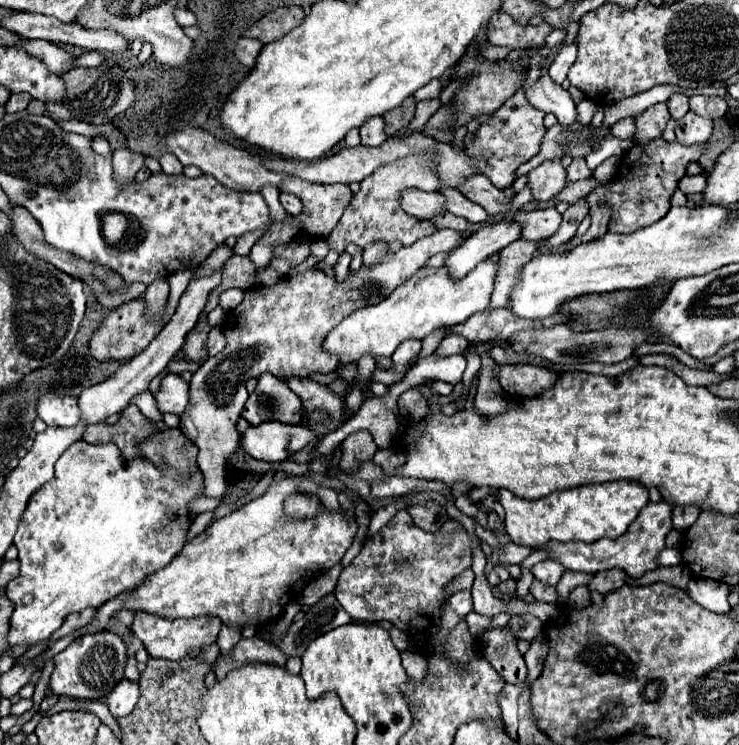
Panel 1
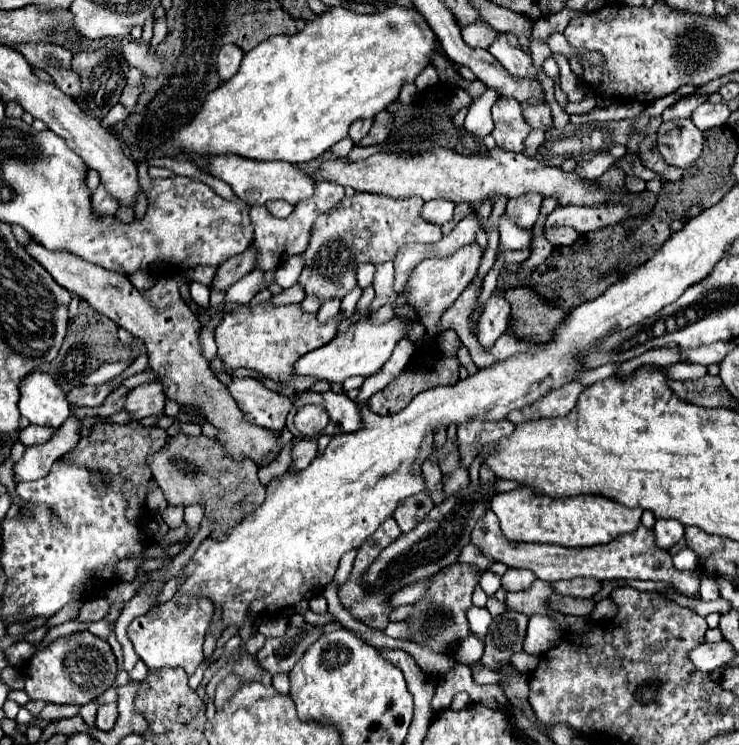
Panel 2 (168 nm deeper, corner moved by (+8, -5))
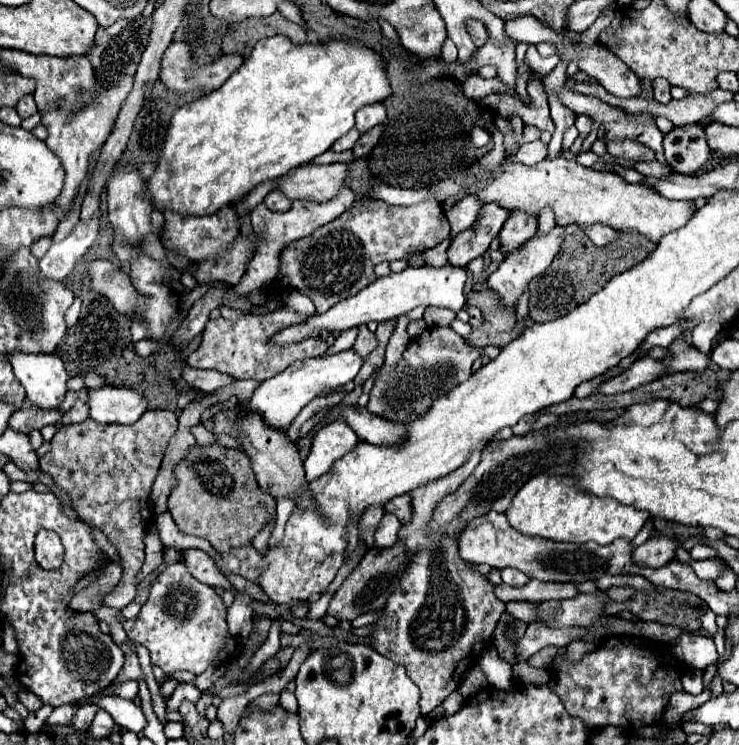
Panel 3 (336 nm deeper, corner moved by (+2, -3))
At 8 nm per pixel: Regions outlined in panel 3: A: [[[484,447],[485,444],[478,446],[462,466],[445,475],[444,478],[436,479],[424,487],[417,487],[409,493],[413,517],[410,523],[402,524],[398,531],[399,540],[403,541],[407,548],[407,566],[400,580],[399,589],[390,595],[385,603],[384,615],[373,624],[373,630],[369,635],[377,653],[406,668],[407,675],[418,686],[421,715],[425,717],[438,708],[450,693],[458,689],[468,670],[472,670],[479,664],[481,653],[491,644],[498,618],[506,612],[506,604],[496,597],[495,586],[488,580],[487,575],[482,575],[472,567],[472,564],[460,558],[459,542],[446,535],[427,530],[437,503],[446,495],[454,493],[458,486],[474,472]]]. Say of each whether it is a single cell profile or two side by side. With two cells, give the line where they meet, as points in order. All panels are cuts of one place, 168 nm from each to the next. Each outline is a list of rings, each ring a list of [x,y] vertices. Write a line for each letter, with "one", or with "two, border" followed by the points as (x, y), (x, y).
A: one

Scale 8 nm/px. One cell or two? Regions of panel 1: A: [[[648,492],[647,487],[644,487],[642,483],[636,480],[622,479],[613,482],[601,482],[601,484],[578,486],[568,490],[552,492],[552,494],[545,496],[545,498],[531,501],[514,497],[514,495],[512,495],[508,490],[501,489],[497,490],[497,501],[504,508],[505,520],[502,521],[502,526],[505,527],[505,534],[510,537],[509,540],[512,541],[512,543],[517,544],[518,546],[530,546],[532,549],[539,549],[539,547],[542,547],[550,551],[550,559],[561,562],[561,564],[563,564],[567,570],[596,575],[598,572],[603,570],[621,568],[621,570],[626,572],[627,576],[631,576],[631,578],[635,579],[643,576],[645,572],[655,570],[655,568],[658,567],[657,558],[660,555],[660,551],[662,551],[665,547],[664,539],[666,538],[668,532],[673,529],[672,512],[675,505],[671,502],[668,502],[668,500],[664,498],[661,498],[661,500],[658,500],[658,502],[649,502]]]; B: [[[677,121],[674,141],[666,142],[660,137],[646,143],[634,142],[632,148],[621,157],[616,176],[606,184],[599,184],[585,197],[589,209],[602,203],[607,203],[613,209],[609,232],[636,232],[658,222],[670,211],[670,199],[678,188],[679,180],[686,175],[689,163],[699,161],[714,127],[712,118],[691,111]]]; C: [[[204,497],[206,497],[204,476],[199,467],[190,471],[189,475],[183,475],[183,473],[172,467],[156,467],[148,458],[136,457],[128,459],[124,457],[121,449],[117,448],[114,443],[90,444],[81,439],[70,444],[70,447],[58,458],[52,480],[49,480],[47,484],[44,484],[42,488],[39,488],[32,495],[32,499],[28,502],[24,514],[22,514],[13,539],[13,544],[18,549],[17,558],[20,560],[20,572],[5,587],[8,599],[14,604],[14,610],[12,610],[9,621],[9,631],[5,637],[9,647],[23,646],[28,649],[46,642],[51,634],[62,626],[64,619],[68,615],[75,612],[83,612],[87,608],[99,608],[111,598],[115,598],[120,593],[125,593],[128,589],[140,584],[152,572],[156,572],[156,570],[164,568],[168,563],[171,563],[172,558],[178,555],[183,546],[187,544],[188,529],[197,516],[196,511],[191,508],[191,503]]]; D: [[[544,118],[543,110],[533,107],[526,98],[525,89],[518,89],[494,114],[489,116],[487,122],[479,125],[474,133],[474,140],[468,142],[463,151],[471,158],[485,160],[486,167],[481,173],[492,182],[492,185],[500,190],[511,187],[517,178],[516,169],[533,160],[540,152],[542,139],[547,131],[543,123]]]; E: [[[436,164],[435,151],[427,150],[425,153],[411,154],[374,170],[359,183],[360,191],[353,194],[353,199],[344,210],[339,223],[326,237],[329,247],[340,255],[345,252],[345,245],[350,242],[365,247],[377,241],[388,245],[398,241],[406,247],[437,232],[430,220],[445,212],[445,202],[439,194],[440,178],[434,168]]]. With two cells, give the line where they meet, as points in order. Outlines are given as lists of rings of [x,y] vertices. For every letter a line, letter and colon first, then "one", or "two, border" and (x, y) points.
A: two, border (648, 501), (627, 529), (615, 538), (601, 537), (590, 542), (550, 540), (540, 546)
B: two, border (675, 138), (679, 143), (686, 145), (704, 143)
C: one
D: one
E: two, border (438, 191), (407, 187), (398, 197), (398, 203), (405, 212), (429, 221)

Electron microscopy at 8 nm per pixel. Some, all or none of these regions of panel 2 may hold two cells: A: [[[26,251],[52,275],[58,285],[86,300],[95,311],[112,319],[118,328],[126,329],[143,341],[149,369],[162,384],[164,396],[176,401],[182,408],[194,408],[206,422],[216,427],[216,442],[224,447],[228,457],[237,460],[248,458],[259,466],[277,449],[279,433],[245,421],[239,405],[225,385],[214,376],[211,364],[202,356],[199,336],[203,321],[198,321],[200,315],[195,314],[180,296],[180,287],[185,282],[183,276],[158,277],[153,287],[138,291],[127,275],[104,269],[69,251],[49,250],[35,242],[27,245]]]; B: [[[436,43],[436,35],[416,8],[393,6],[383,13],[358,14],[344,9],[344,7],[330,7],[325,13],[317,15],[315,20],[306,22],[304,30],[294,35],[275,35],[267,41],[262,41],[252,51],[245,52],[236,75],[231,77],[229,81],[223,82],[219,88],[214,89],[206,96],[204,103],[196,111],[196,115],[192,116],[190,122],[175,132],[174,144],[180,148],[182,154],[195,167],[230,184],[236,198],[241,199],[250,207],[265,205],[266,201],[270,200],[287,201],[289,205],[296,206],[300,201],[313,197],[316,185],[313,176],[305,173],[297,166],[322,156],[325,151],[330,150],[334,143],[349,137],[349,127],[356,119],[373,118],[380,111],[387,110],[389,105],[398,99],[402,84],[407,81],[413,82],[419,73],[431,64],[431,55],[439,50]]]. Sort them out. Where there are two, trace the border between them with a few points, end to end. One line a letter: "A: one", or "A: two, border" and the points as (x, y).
A: one
B: two, border (297, 165), (285, 160), (255, 160), (228, 153), (212, 156), (208, 160), (207, 171)

